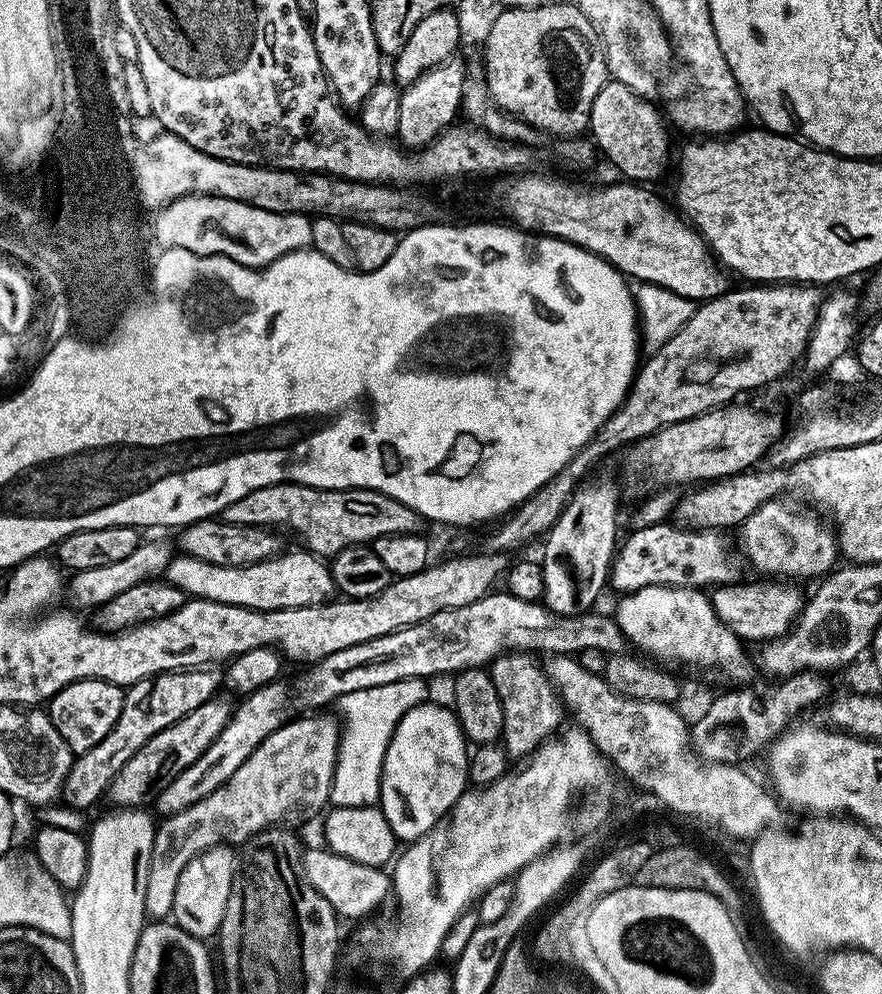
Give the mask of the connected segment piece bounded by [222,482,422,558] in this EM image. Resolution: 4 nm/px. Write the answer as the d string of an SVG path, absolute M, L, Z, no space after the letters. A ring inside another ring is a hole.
M287 482L250 490L246 498L238 498L224 508L222 519L238 526L289 528L300 536L307 551L321 558L336 556L355 544L371 545L373 540L390 534L419 533L422 525L422 517L410 506L369 488L311 488Z

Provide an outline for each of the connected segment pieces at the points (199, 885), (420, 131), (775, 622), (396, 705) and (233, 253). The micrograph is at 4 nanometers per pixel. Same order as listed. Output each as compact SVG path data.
M219 844L217 848L206 850L186 862L186 870L182 870L182 875L178 878L171 915L178 927L186 930L186 934L209 938L208 936L215 937L219 933L234 882L237 859L237 853L229 845Z
M453 58L426 70L426 74L419 76L413 84L407 85L401 91L396 136L405 149L422 149L427 144L435 142L444 129L451 128L457 123L462 112L465 75L465 61Z
M788 582L744 583L721 584L711 589L710 599L714 614L744 642L749 642L748 640L767 642L786 635L804 608L805 593L802 594L798 589L791 588L788 585L791 583Z
M422 678L415 680L399 680L386 682L386 686L370 686L366 690L354 690L341 696L338 701L339 715L342 717L340 729L340 748L336 751L336 769L332 779L331 803L338 808L366 808L375 805L380 799L380 779L382 766L386 758L386 750L398 722L414 706L425 703L429 699L427 681Z
M189 194L171 200L156 216L156 240L164 248L181 248L203 256L225 256L247 268L265 268L291 252L307 249L312 242L312 220L302 212L271 212L222 196Z

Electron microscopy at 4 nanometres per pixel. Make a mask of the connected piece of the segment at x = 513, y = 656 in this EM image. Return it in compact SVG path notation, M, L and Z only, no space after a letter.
M517 650L497 656L490 665L490 675L494 682L494 690L498 690L498 698L502 702L502 747L509 757L527 758L545 740L553 739L561 731L565 723L564 716L566 717L562 701L556 695L552 683L548 681L543 663L535 655L527 652Z

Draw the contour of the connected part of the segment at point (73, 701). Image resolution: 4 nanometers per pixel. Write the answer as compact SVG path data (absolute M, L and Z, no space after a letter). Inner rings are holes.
M75 680L47 701L46 711L66 746L72 753L79 754L98 746L98 742L110 734L114 722L118 722L118 714L124 709L124 693L121 685L105 680Z

